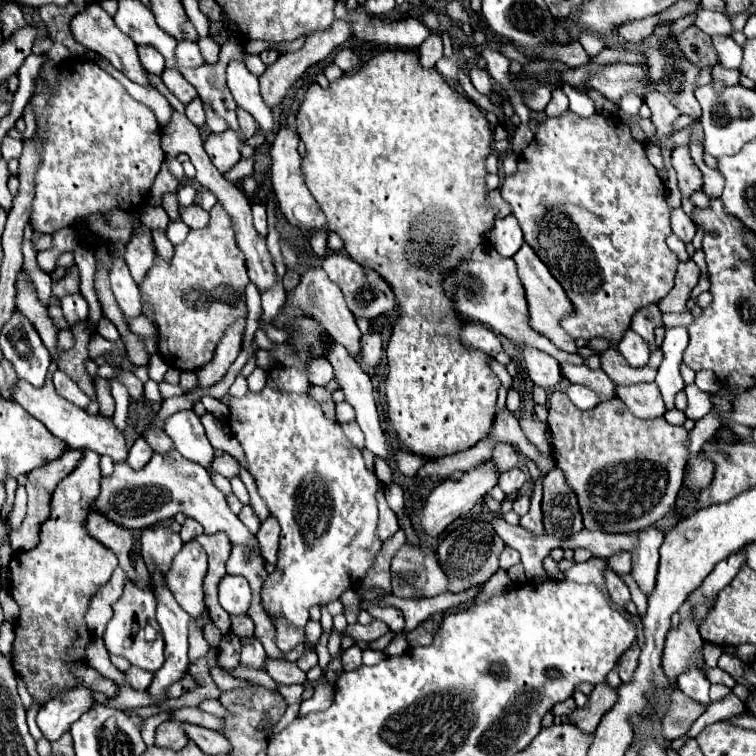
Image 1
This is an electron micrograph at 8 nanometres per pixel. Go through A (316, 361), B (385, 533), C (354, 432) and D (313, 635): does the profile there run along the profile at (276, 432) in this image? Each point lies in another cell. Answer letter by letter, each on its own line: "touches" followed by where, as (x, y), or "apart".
A: touches (307, 376)
B: touches (377, 511)
C: touches (349, 439)
D: touches (305, 630)

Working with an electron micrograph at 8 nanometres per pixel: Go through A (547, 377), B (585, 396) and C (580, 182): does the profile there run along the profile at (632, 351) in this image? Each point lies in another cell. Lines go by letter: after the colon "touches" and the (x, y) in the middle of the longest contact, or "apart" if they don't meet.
A: apart
B: apart
C: touches (621, 339)

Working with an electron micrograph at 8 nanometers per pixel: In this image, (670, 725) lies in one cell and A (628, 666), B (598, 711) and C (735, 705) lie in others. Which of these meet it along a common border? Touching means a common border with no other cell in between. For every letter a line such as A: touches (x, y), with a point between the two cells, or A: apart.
A: apart
B: apart
C: touches (695, 720)

